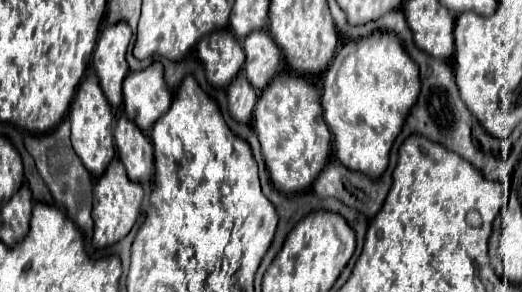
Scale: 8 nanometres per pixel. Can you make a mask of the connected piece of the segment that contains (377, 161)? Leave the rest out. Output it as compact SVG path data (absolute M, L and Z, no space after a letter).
M372 33L346 43L324 73L322 109L334 135L334 155L346 169L378 179L390 159L390 149L420 93L418 65L392 33Z

